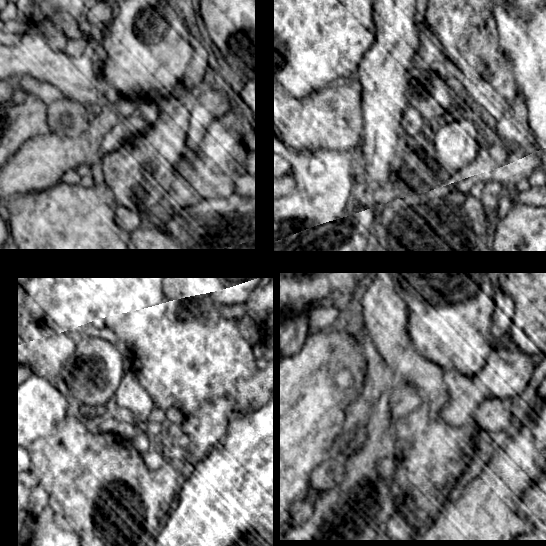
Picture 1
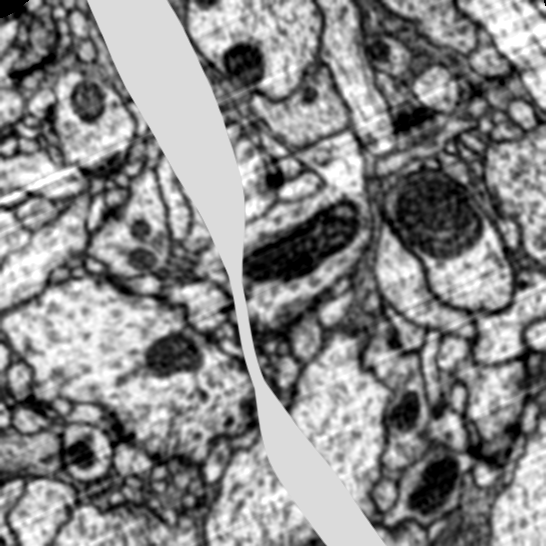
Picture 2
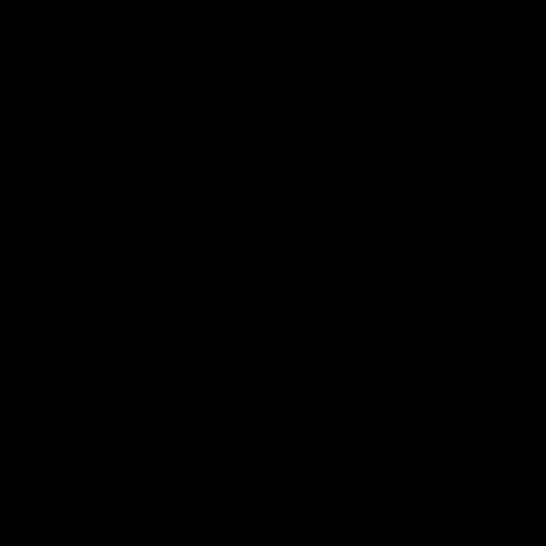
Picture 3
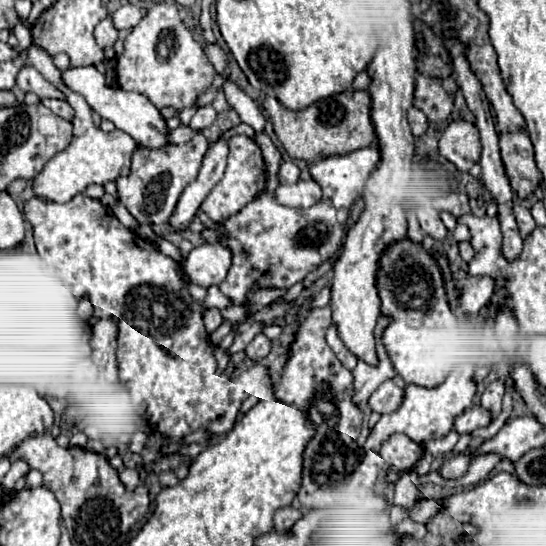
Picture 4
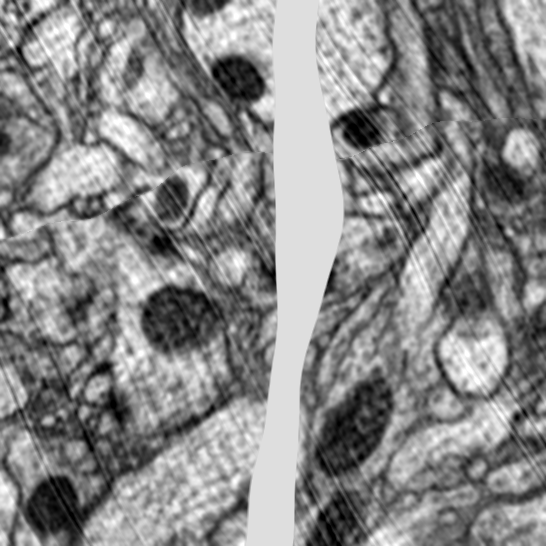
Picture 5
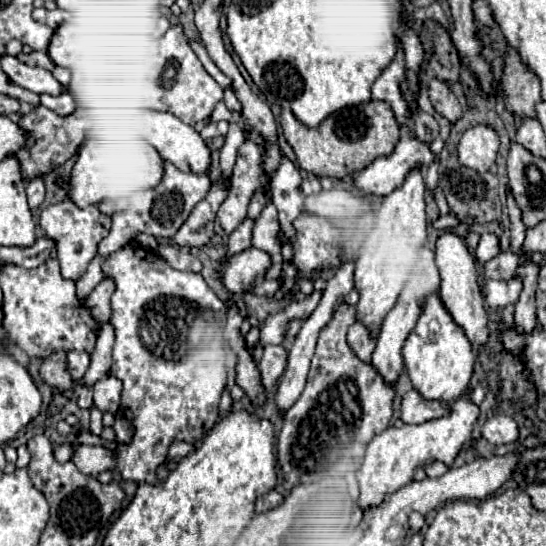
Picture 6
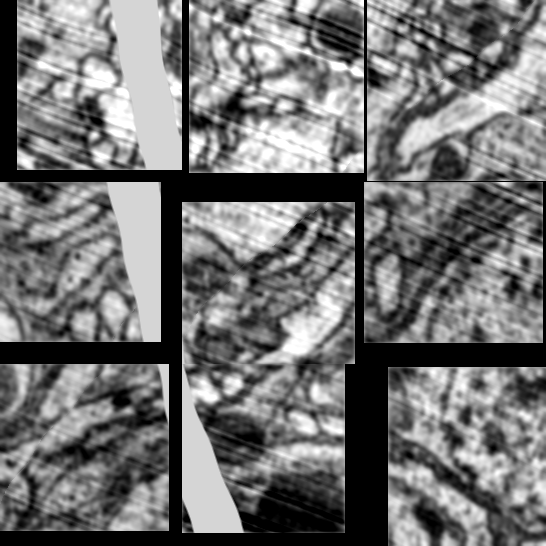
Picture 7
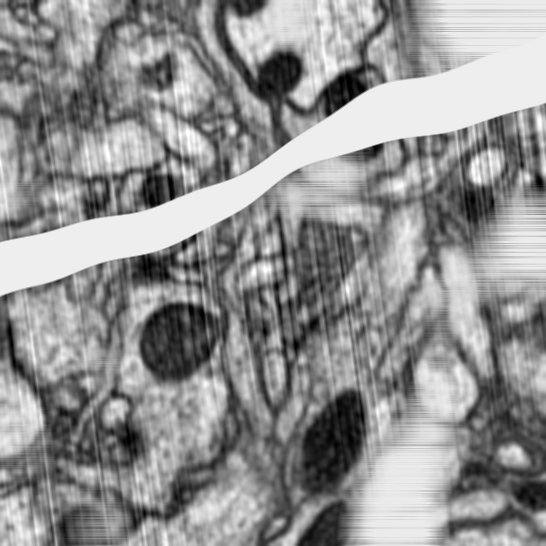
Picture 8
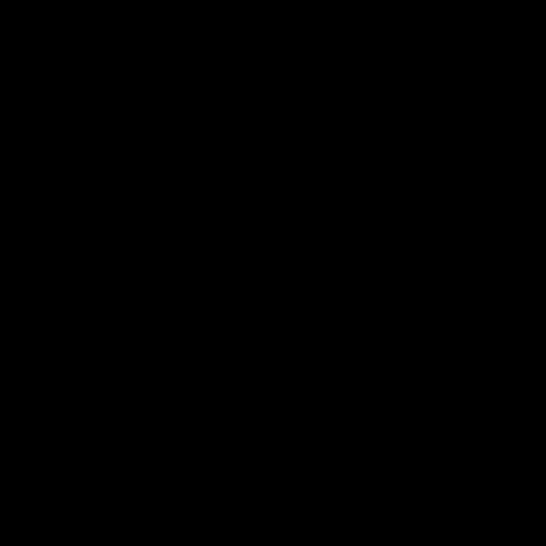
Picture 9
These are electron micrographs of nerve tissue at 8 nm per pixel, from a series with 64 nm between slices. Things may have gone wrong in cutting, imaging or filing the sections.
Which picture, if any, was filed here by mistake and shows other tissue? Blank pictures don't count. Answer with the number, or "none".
7

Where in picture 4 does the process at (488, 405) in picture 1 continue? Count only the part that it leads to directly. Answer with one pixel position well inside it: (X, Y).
(475, 417)

